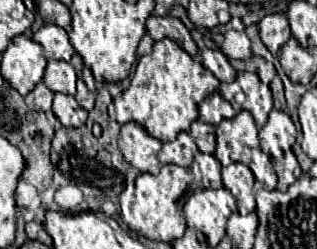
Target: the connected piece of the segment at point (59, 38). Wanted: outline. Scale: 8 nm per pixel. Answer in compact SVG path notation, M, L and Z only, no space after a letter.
M44 25L40 31L34 33L32 39L44 47L46 59L70 61L70 57L74 55L74 47L70 45L66 31L58 29L58 25Z

